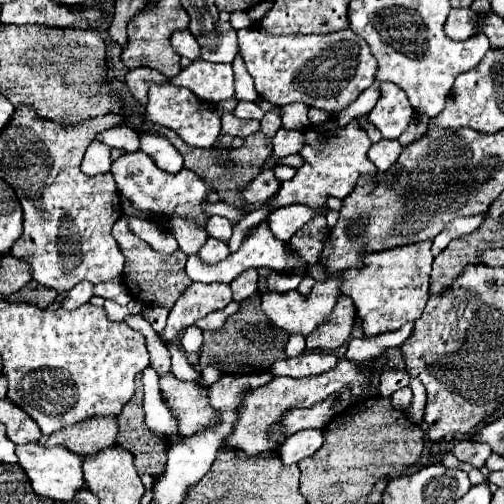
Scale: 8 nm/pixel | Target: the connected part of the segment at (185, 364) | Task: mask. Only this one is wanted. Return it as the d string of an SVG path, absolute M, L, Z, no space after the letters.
M167 345L167 347L169 347L169 351L171 351L171 373L173 373L177 379L201 383L201 377L199 377L199 373L189 365L189 361L187 361L187 357L185 357L185 351L181 351L177 345Z

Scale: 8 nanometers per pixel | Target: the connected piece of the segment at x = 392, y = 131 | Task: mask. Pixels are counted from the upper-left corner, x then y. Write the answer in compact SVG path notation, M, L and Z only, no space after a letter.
M381 83L381 97L367 115L367 121L373 123L383 137L397 139L413 121L415 109L411 107L405 91L393 83Z

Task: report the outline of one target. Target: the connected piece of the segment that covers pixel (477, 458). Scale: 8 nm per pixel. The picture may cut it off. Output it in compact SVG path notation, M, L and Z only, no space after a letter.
M461 439L461 441L455 441L453 443L453 453L469 463L471 467L481 467L485 465L487 457L491 455L491 447L487 443L477 443L477 441L471 441L471 439Z

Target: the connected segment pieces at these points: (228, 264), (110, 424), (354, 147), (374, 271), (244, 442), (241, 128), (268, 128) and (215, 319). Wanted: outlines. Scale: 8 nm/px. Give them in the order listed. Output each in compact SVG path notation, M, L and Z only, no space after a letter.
M265 219L263 223L259 223L257 227L251 229L251 235L243 239L239 251L231 253L221 263L209 265L209 263L201 261L199 255L189 255L187 275L189 275L191 281L201 281L201 283L213 283L213 281L231 283L239 273L243 273L249 267L269 267L269 269L275 269L275 271L281 271L281 273L297 273L299 275L299 271L305 270L306 266L306 262L297 253L291 251L285 241L279 241L279 239L273 237L273 233L269 229L269 221Z
M111 415L107 417L89 417L79 421L71 427L59 429L47 437L45 445L65 445L77 455L91 455L105 447L113 447L117 437L117 419Z
M329 119L327 123L319 125L323 129L307 129L305 131L305 143L300 151L303 157L303 165L297 169L295 177L289 181L281 181L279 191L275 193L275 197L271 197L265 203L249 203L247 207L237 207L233 203L212 203L205 201L205 213L207 215L221 215L227 219L241 219L241 215L257 211L257 207L269 207L269 209L279 209L283 205L291 205L291 203L301 203L311 207L317 215L325 215L327 213L327 199L337 197L337 199L345 199L353 187L357 185L357 181L361 177L371 177L375 175L377 167L369 161L367 151L371 147L371 139L367 137L367 131L359 125L359 119L349 121L347 127L339 127L335 125L333 119Z
M423 241L407 247L369 253L363 259L361 271L345 273L341 293L349 295L355 301L355 309L359 319L363 321L365 335L397 331L405 323L413 323L421 317L421 311L429 299L431 263L433 263L431 241Z
M345 357L339 359L337 369L323 373L323 375L317 375L317 377L307 377L307 379L273 377L269 383L265 383L265 385L261 385L261 387L253 389L251 393L245 393L241 397L237 421L233 425L233 431L225 437L225 447L241 449L247 455L257 455L261 451L275 451L277 441L271 439L269 429L271 429L271 425L279 423L287 411L291 411L293 407L311 407L333 393L341 393L345 387L349 387L353 391L353 399L359 399L359 397L367 395L367 381L369 381L369 373L357 369Z
M225 113L221 117L221 134L228 134L232 137L247 137L251 133L255 133L259 129L259 121L257 119L249 119L243 121L233 115L233 113Z
M271 109L265 113L265 117L261 119L261 129L267 137L273 137L277 133L277 129L281 127L281 117L279 117L279 111L277 109Z
M231 301L227 307L223 307L221 311L209 313L209 315L203 317L201 321L197 321L195 325L199 325L201 329L219 329L219 327L225 323L225 319L227 319L229 315L233 315L237 309L239 309L239 303L237 303L237 301Z

